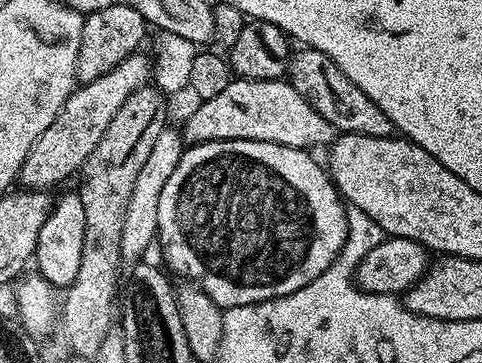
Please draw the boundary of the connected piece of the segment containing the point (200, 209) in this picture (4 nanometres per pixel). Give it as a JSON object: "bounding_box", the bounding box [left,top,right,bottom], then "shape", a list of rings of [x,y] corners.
{"bounding_box":[157,140,347,310],"shape":[[[226,140],[225,142],[209,142],[188,147],[177,162],[177,170],[165,182],[165,190],[161,190],[161,202],[157,206],[158,247],[163,247],[163,256],[167,259],[166,267],[172,273],[180,272],[190,283],[198,284],[224,310],[233,306],[256,304],[262,300],[272,300],[278,296],[293,294],[293,290],[301,290],[317,274],[321,274],[339,257],[343,243],[347,237],[347,208],[339,194],[335,181],[331,179],[328,169],[322,164],[313,162],[310,151],[301,148],[290,148],[273,142],[253,142],[252,140]]]}

